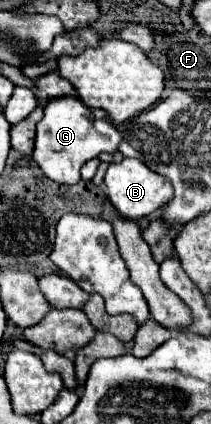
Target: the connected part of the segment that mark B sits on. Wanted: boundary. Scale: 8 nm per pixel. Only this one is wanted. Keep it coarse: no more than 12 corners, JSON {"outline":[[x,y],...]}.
{"outline":[[138,159],[110,163],[106,197],[130,221],[172,195]]}

